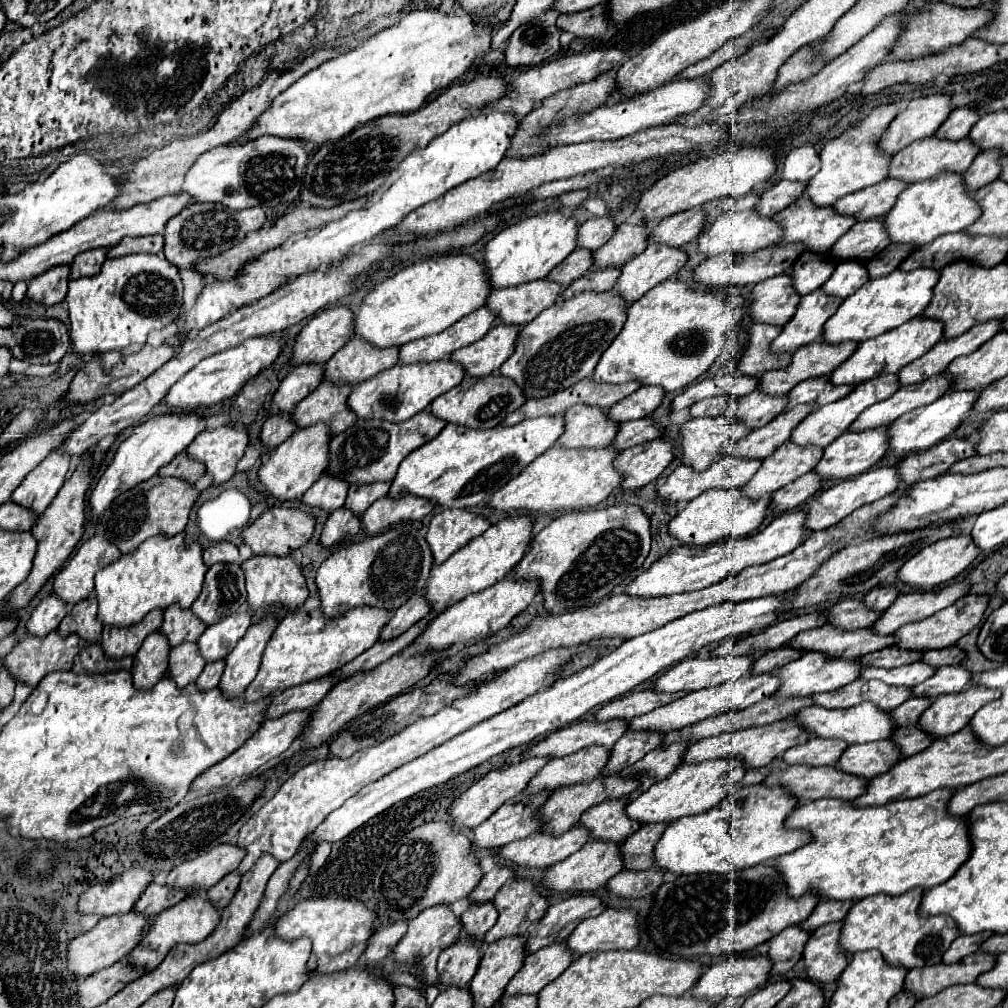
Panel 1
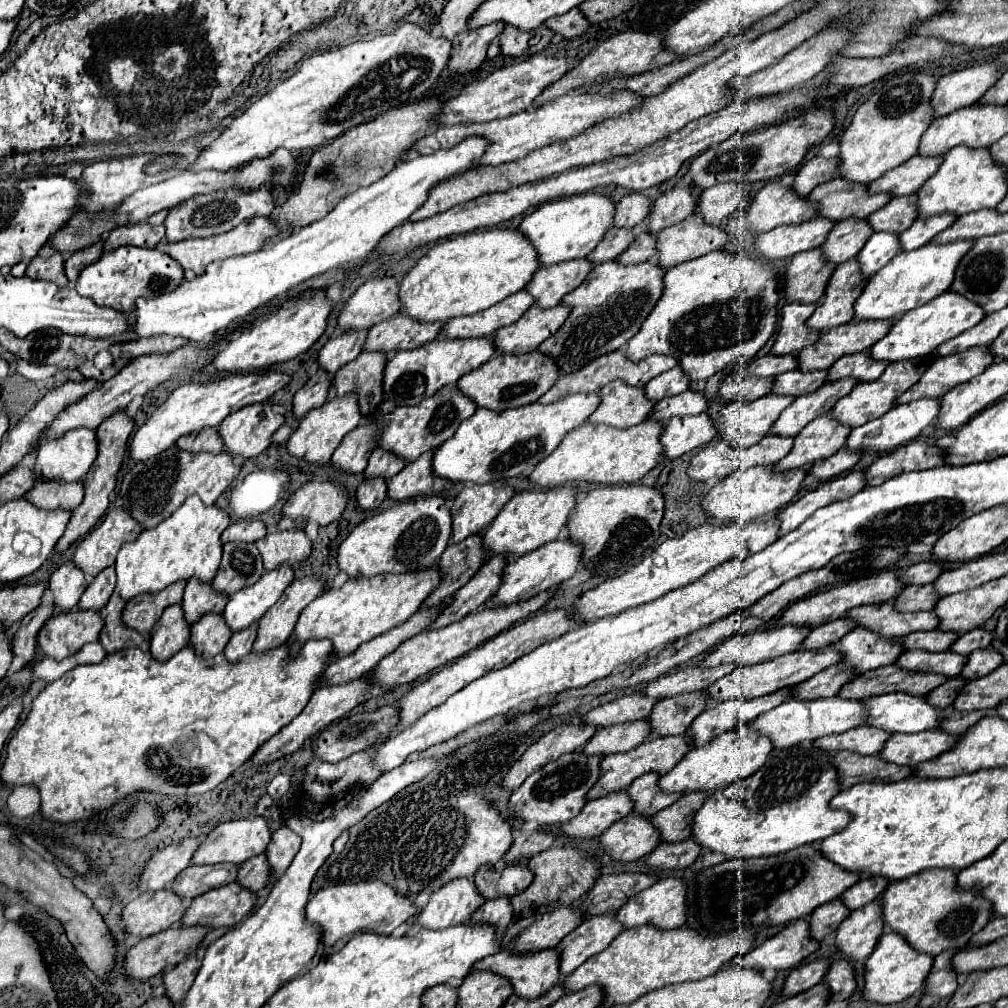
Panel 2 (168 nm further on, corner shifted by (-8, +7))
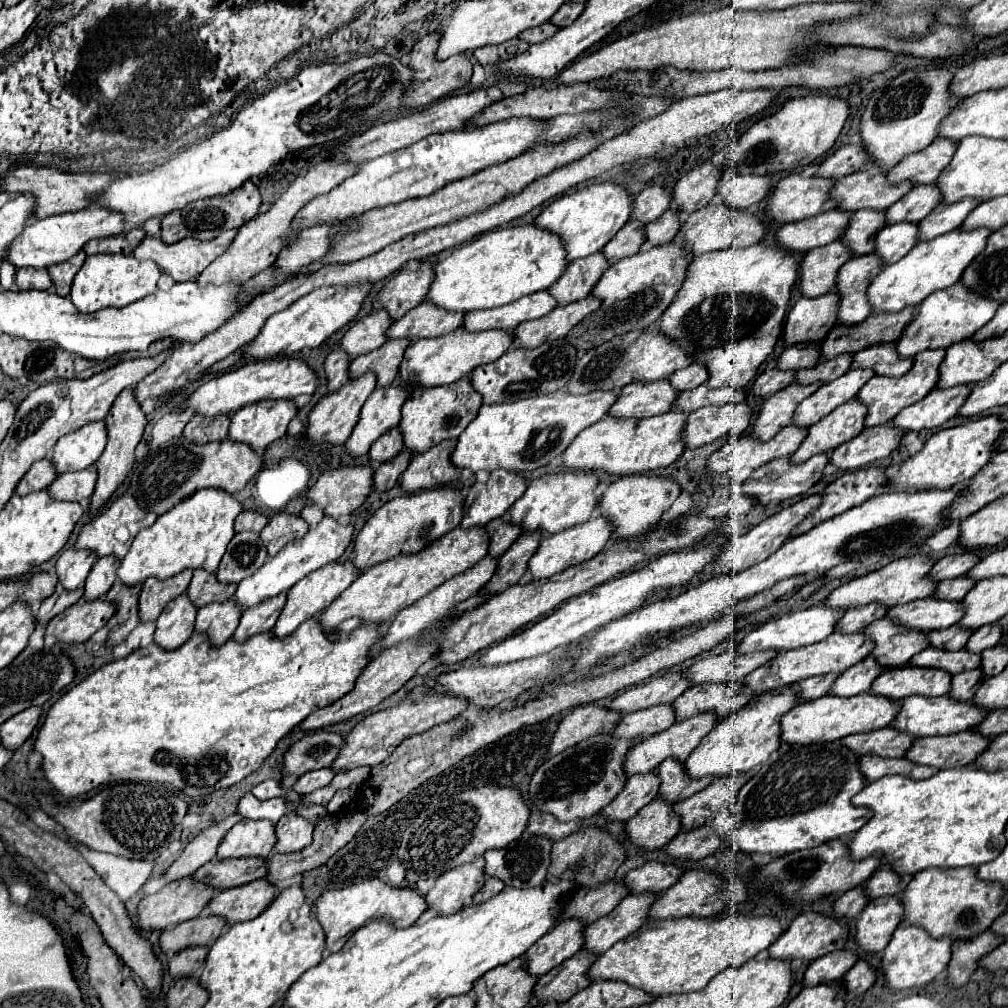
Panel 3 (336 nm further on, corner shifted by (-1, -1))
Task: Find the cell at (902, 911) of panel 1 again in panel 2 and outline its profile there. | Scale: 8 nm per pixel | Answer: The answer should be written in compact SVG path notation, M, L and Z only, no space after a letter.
M932 868L918 872L918 876L910 876L910 880L898 880L898 884L890 884L882 894L886 930L900 932L918 952L930 956L938 956L948 948L966 946L970 938L990 922L992 916L990 904L986 904L982 896L958 890L956 876L958 874L950 872L948 868Z

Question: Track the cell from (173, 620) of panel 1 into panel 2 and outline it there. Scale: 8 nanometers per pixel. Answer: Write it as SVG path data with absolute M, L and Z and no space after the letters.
M188 580L182 608L184 608L186 620L194 624L206 612L222 612L222 608L226 606L226 600L228 596L214 592L212 584L198 584L198 580Z

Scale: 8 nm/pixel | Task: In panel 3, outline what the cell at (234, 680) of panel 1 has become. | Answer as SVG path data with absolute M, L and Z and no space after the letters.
M345 562L345 564L329 564L329 566L323 566L311 574L307 574L303 580L299 580L289 592L287 592L287 602L275 622L275 626L271 628L271 634L275 638L287 638L291 632L295 632L305 620L311 620L317 612L321 612L323 608L327 608L353 580L355 580L355 568L351 568L351 562Z

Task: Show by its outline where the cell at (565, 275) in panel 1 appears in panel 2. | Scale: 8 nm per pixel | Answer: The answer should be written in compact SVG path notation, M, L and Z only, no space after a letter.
M612 228L606 234L606 238L594 248L594 252L588 256L588 260L592 260L594 264L602 264L602 262L614 260L630 246L632 240L634 240L632 230L628 230L628 228Z

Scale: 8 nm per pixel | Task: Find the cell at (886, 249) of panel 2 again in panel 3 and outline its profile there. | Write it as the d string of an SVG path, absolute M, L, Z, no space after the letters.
M903 222L903 224L885 226L883 230L877 232L875 254L881 258L883 266L899 262L917 244L915 228L917 228L917 224Z

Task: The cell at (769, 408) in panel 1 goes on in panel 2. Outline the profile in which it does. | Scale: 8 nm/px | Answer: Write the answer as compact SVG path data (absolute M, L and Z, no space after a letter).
M792 370L778 376L772 392L788 394L788 396L802 396L806 392L812 392L814 388L820 388L826 382L826 376L828 376L828 370L816 370L808 374L802 374L800 370Z

